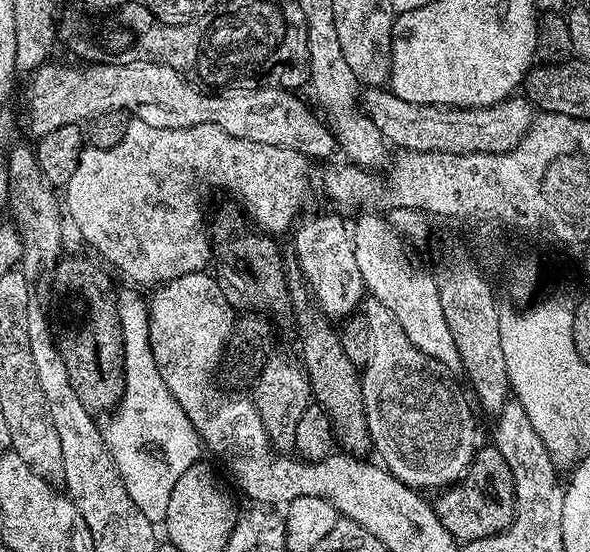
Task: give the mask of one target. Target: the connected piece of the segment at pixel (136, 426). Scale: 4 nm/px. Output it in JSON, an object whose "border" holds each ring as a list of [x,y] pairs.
{"border":[[[123,291],[117,294],[116,304],[124,334],[124,395],[107,416],[108,424],[103,424],[102,434],[131,500],[151,523],[160,525],[178,477],[190,465],[201,462],[202,444],[190,417],[186,417],[174,393],[170,393],[154,359],[151,342],[140,343],[140,334],[150,327],[148,299],[136,291]]]}

